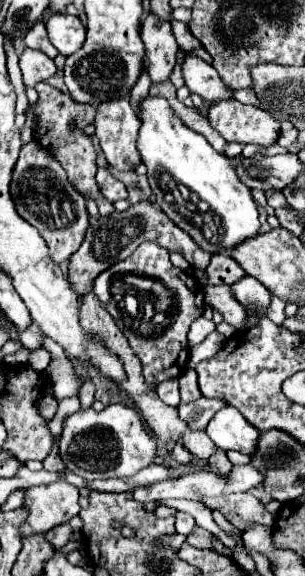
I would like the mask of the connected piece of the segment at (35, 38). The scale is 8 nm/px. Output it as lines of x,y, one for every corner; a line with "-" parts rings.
38,23
36,27
32,27
32,29
28,31
28,35
24,37
24,43
26,43
26,47
40,49
40,51
52,55
52,59
58,55
58,51
50,47
50,39
48,39
48,35
46,35
46,27
44,27
44,23

